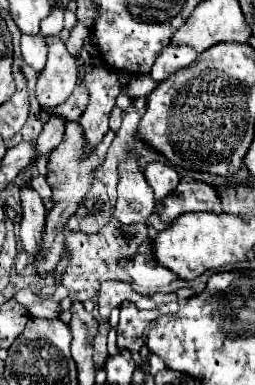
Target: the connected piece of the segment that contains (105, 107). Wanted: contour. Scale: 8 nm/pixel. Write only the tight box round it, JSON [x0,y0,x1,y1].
[79,65,121,147]

